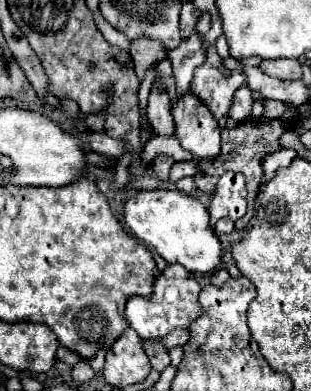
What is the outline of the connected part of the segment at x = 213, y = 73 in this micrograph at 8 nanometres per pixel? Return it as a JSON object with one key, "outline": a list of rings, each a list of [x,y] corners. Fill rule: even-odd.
{"outline":[[[209,46],[207,60],[195,70],[195,78],[191,84],[191,92],[211,108],[217,120],[227,116],[233,92],[241,84],[245,84],[245,76],[239,72],[233,72],[229,78],[223,78],[219,74],[219,66],[221,58],[217,56],[215,46]]]}

